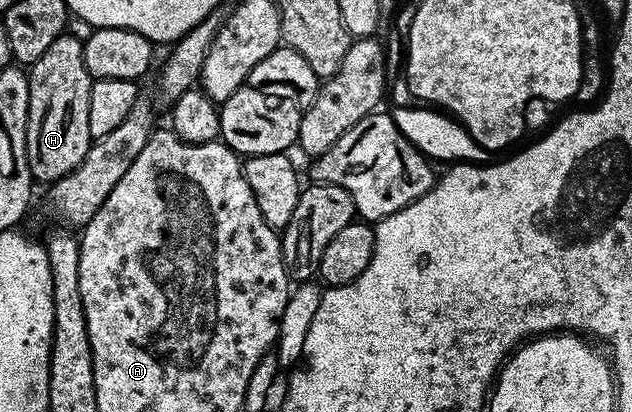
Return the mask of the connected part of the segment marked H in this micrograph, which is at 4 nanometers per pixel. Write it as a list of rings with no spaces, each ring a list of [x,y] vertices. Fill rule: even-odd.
[[[69,34],[58,37],[27,69],[30,110],[26,122],[26,150],[33,181],[51,186],[86,158],[93,144],[90,134],[90,90],[93,78],[86,70],[84,42]]]

